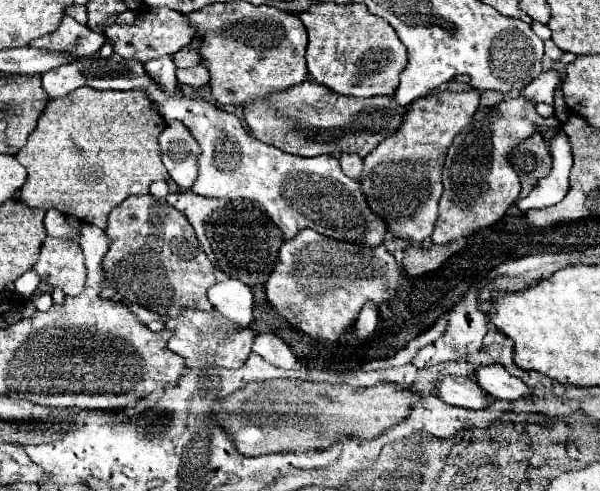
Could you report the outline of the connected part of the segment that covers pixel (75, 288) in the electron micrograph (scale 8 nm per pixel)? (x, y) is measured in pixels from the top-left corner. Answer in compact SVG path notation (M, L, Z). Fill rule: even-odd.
M46 237L34 271L44 283L64 289L66 295L78 295L84 289L86 269L82 249L70 239Z

